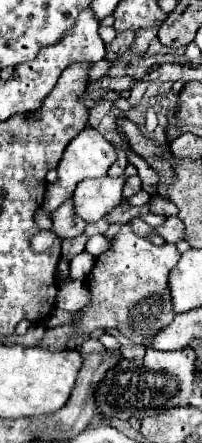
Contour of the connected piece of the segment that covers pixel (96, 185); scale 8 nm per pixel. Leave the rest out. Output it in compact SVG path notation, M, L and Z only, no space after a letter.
M102 176L94 180L82 180L72 196L74 210L84 214L86 222L96 222L122 202L122 186L124 178Z

